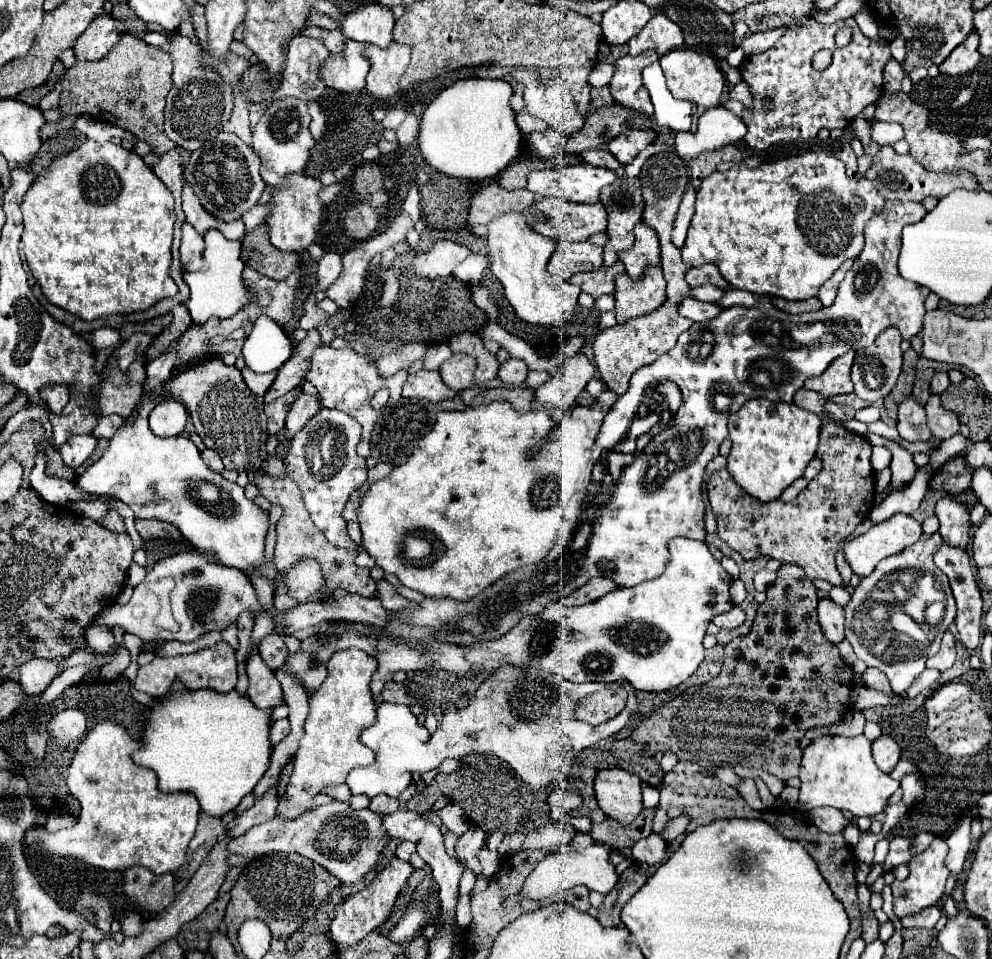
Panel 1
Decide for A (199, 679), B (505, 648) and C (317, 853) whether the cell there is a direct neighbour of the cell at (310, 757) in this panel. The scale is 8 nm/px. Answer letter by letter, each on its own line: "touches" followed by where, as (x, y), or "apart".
A: apart
B: touches (372, 677)
C: touches (292, 818)

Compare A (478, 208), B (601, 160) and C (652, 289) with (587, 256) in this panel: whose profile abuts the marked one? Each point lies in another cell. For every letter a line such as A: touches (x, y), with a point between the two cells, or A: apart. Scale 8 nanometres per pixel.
A: apart
B: apart
C: apart

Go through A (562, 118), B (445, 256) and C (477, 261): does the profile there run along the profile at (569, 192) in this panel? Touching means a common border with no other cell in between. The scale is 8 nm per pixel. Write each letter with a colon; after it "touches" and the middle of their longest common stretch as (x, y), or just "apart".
A: apart
B: apart
C: apart

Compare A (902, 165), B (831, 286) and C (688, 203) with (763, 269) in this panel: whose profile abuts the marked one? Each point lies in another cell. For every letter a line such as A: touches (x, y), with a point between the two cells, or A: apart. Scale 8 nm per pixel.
A: touches (875, 187)
B: touches (833, 273)
C: touches (690, 218)

